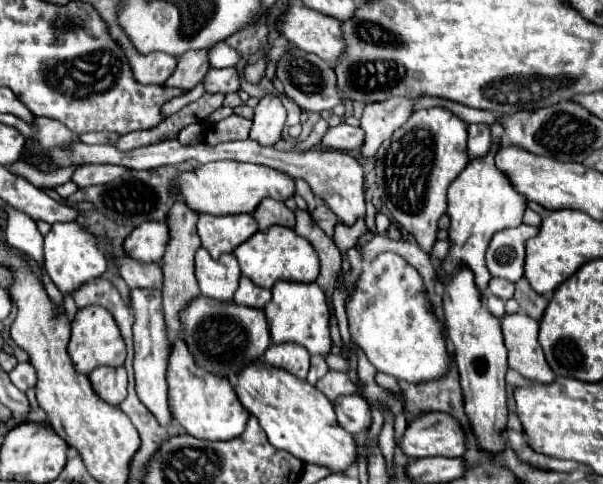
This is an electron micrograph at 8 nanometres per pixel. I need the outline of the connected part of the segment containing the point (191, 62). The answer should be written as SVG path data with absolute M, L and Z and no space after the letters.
M199 49L199 51L187 51L179 57L175 73L165 81L169 87L181 87L181 89L193 89L211 69L209 65L209 51L211 49Z

